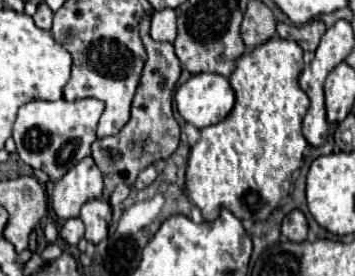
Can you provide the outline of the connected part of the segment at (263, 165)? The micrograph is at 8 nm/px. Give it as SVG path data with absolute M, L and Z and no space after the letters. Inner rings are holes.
M273 37L267 43L255 47L247 55L237 59L237 67L229 77L235 91L235 107L231 113L209 127L201 129L201 139L191 147L185 173L185 193L201 209L205 221L213 221L219 209L229 209L237 219L265 221L281 203L283 195L289 191L293 171L299 169L303 161L303 151L307 139L301 133L301 121L309 109L309 97L299 87L299 75L303 71L303 49L295 41Z

